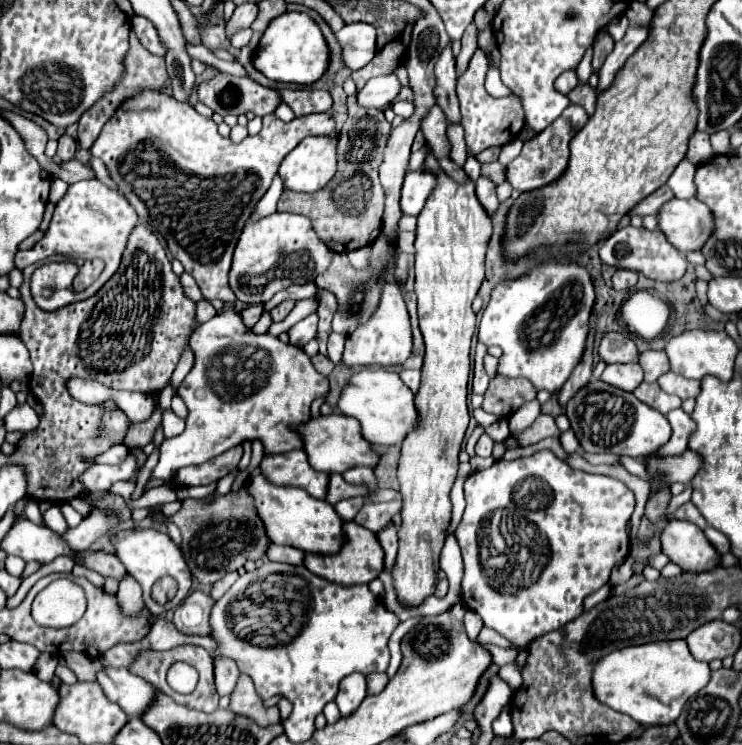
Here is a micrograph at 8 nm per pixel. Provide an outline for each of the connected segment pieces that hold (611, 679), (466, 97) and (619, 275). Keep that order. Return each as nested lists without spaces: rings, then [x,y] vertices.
[[[655,641],[601,657],[593,667],[591,683],[599,703],[629,715],[641,725],[669,725],[681,715],[687,699],[707,685],[709,673],[709,665],[697,661],[685,641]]]
[[[481,49],[475,51],[469,69],[465,75],[461,75],[457,79],[457,97],[459,97],[459,105],[461,105],[461,125],[465,129],[465,143],[467,143],[467,153],[477,157],[481,151],[489,149],[489,147],[503,147],[509,141],[513,141],[513,137],[517,137],[525,125],[525,113],[523,113],[523,105],[521,105],[521,97],[519,95],[509,95],[503,99],[495,99],[485,91],[485,75],[489,69],[489,60],[485,57],[485,53]]]
[[[617,271],[613,275],[613,289],[615,291],[627,291],[627,289],[633,289],[637,283],[637,275],[631,273],[631,271]]]

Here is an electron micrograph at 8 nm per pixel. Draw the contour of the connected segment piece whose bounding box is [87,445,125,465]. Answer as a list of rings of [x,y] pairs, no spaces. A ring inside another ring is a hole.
[[[115,445],[111,449],[107,449],[105,453],[97,455],[95,459],[87,459],[89,463],[105,463],[105,465],[117,465],[125,459],[125,447],[123,445]]]

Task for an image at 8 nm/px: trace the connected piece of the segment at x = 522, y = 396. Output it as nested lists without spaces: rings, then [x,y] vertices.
[[[497,375],[491,379],[491,383],[485,391],[481,409],[497,415],[499,419],[507,419],[525,401],[535,399],[535,395],[537,395],[537,389],[531,385],[529,379],[523,379],[523,377],[511,379],[511,377],[499,377]]]

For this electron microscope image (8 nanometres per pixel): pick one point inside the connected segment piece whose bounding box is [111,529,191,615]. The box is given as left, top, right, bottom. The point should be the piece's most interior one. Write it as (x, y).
(148, 554)

